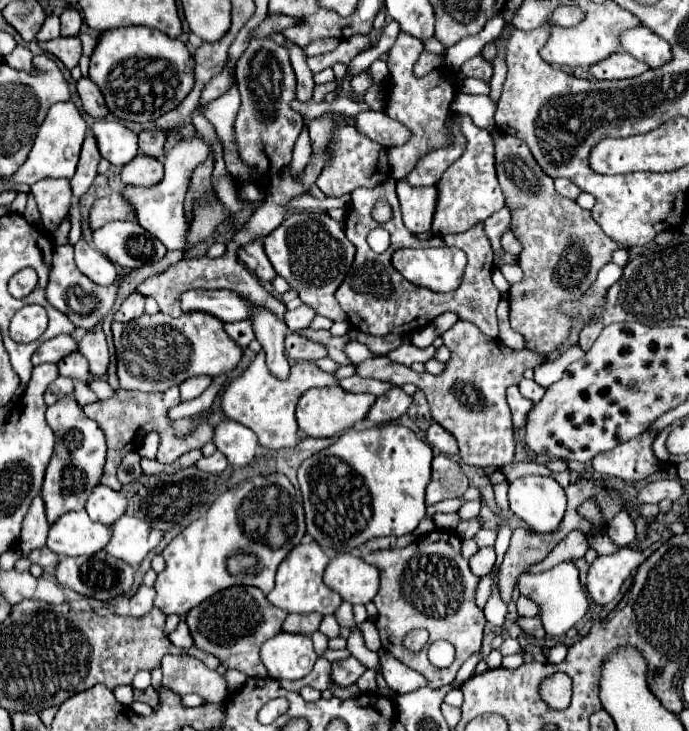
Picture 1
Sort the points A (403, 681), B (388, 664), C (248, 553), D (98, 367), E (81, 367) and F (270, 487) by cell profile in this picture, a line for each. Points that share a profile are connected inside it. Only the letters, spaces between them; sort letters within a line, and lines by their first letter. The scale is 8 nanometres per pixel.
A B
C F
D
E

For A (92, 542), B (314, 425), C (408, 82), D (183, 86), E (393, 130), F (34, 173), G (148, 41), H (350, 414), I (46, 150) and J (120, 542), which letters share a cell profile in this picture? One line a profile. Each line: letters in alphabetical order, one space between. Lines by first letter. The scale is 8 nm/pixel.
A
B H
C
D G
E
F I
J

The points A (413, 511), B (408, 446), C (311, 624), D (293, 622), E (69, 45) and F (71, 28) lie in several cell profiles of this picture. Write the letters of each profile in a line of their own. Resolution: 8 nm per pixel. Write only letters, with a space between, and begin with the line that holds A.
A B
C D
E
F

